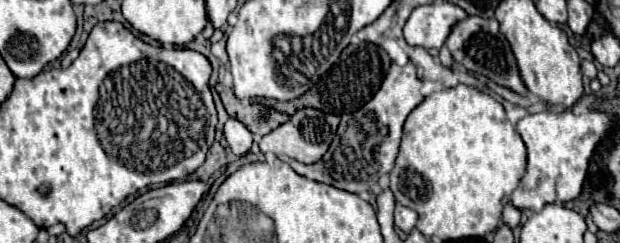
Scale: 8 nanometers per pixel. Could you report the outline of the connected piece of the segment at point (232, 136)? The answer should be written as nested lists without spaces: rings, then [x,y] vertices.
[[[229,119],[225,123],[225,139],[237,157],[243,157],[245,153],[249,153],[251,145],[253,145],[251,131],[247,131],[247,127],[243,123],[239,123],[237,119]]]

